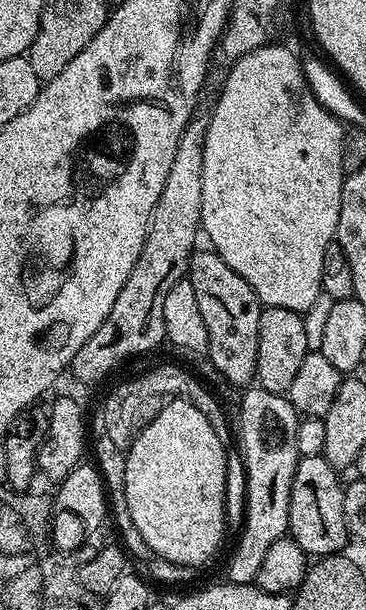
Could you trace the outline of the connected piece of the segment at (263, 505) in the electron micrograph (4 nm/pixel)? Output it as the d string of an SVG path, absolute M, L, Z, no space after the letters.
M249 388L242 394L245 395L241 398L241 423L236 423L235 430L241 433L241 454L245 457L245 531L229 558L227 578L247 586L256 579L259 564L271 544L286 537L289 529L289 497L299 457L295 448L299 415L286 395L260 388Z

